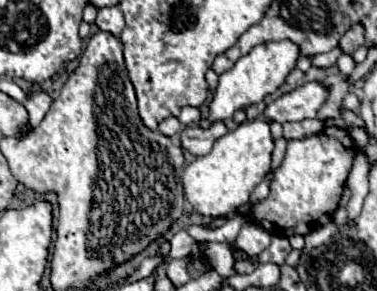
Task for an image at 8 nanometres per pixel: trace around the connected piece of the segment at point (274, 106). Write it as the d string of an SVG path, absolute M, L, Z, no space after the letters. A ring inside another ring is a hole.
M308 82L292 92L286 92L278 96L274 102L270 102L264 110L264 116L274 122L294 122L304 118L316 118L316 112L326 100L328 90L320 82Z

